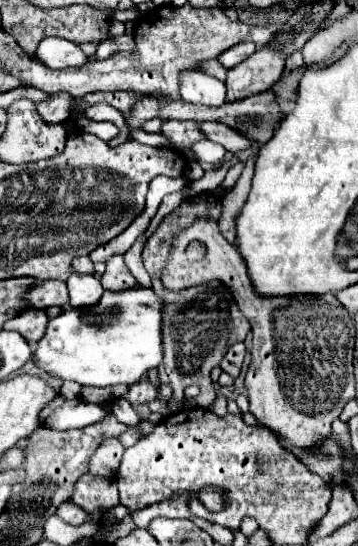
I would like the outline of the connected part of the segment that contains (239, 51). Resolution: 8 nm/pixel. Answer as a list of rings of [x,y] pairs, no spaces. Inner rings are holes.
[[[237,43],[231,49],[227,49],[225,53],[221,53],[221,57],[217,57],[217,61],[225,67],[231,69],[233,65],[245,61],[247,57],[251,57],[255,53],[255,43]]]

